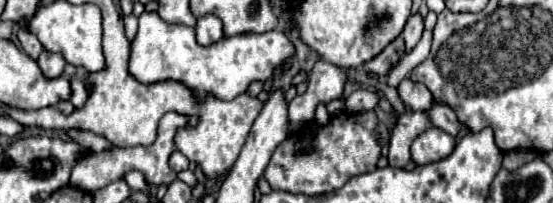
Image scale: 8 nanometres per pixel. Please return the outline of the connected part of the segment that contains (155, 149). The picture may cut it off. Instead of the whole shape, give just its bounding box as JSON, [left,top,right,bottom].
[133,112,199,184]

